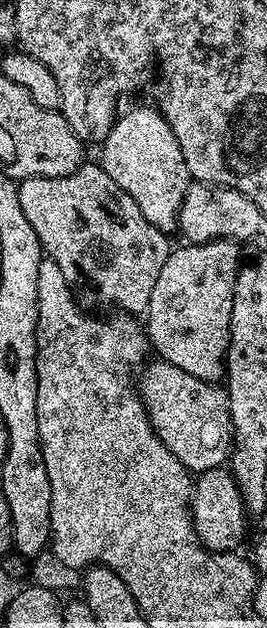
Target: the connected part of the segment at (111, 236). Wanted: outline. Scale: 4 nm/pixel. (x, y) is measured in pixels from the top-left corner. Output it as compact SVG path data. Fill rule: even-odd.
M82 164L73 175L69 176L26 178L18 185L17 191L19 192L19 204L23 208L23 216L27 216L27 220L31 220L31 228L35 228L35 236L39 236L42 251L51 260L55 260L55 264L59 264L59 272L63 272L69 285L73 287L74 291L79 292L86 307L93 308L96 302L102 302L105 306L118 306L116 308L118 311L130 316L140 315L140 310L141 313L148 311L151 292L155 288L155 280L159 280L159 272L167 260L171 243L165 239L168 238L166 231L155 228L155 224L151 224L147 220L147 216L143 216L143 212L139 212L139 204L135 204L135 200L131 200L127 196L127 192L123 192L123 188L119 188L119 184L115 184L115 180L111 180L111 176L107 176L107 172L100 164L93 164L93 166Z

